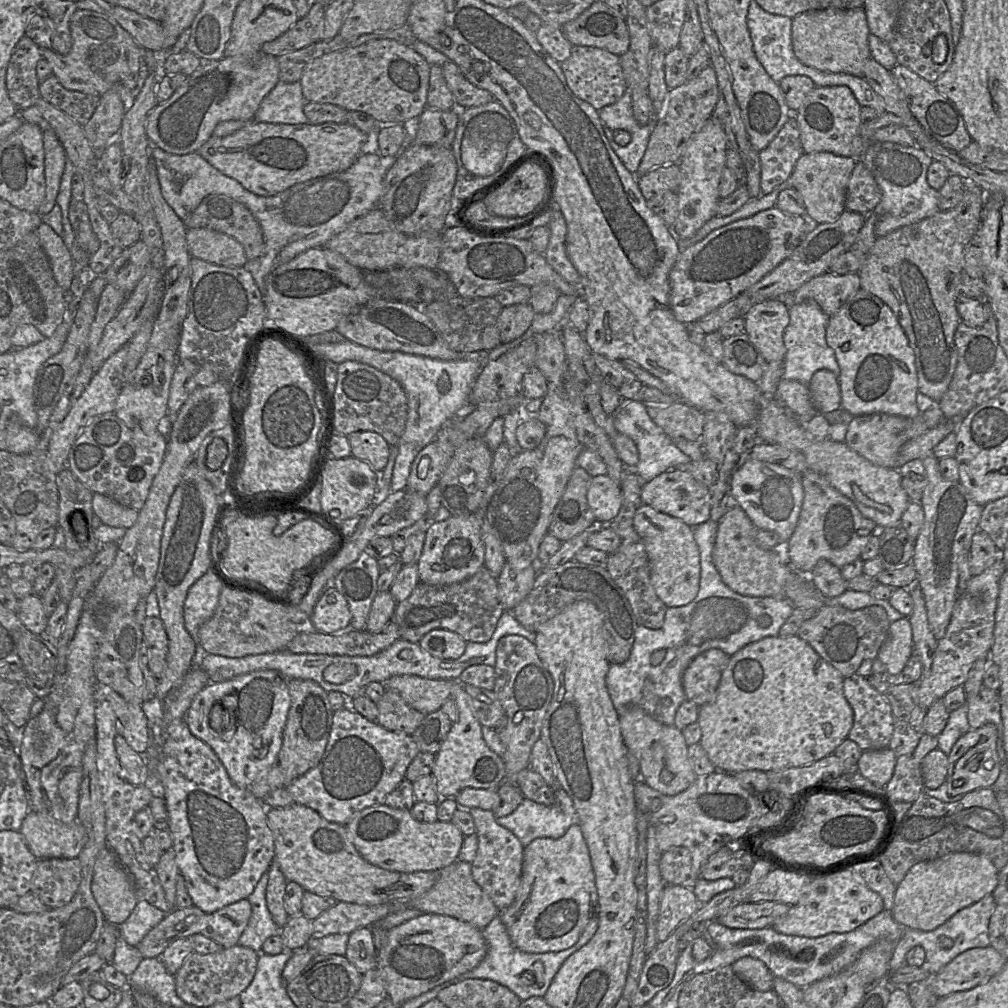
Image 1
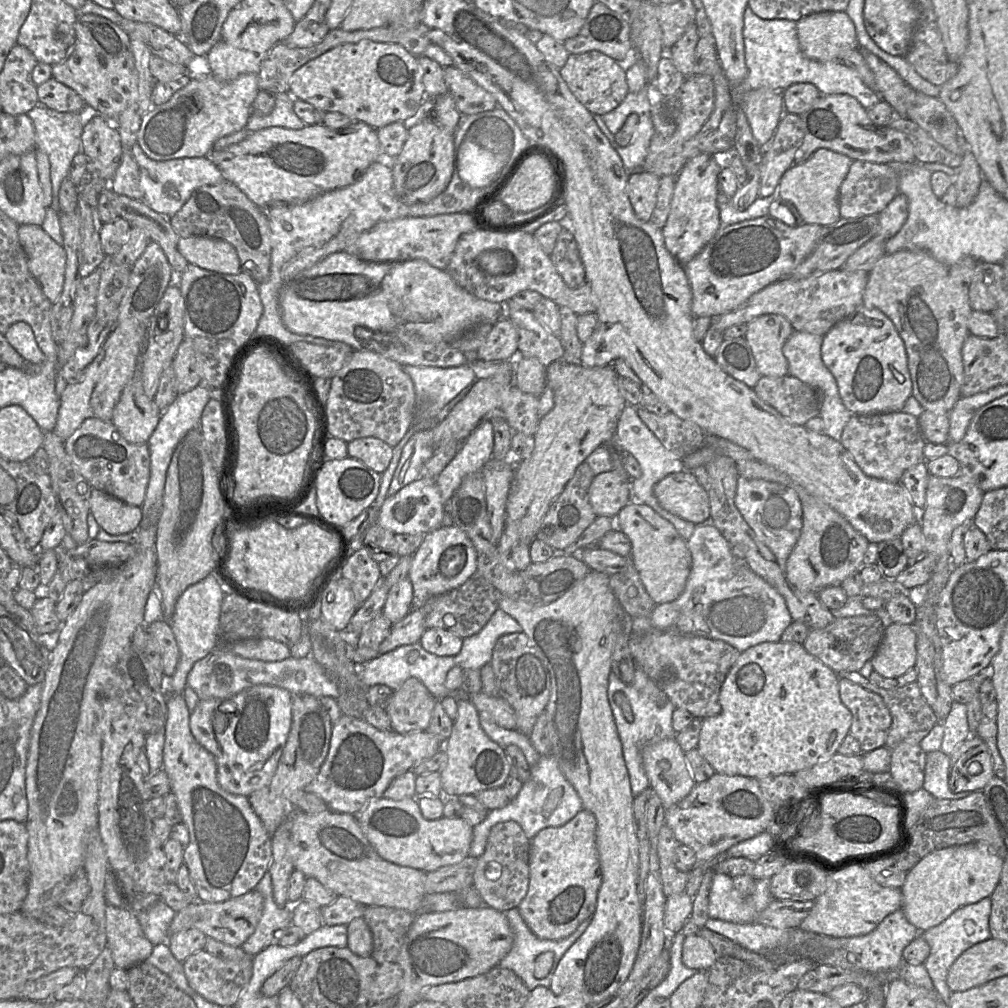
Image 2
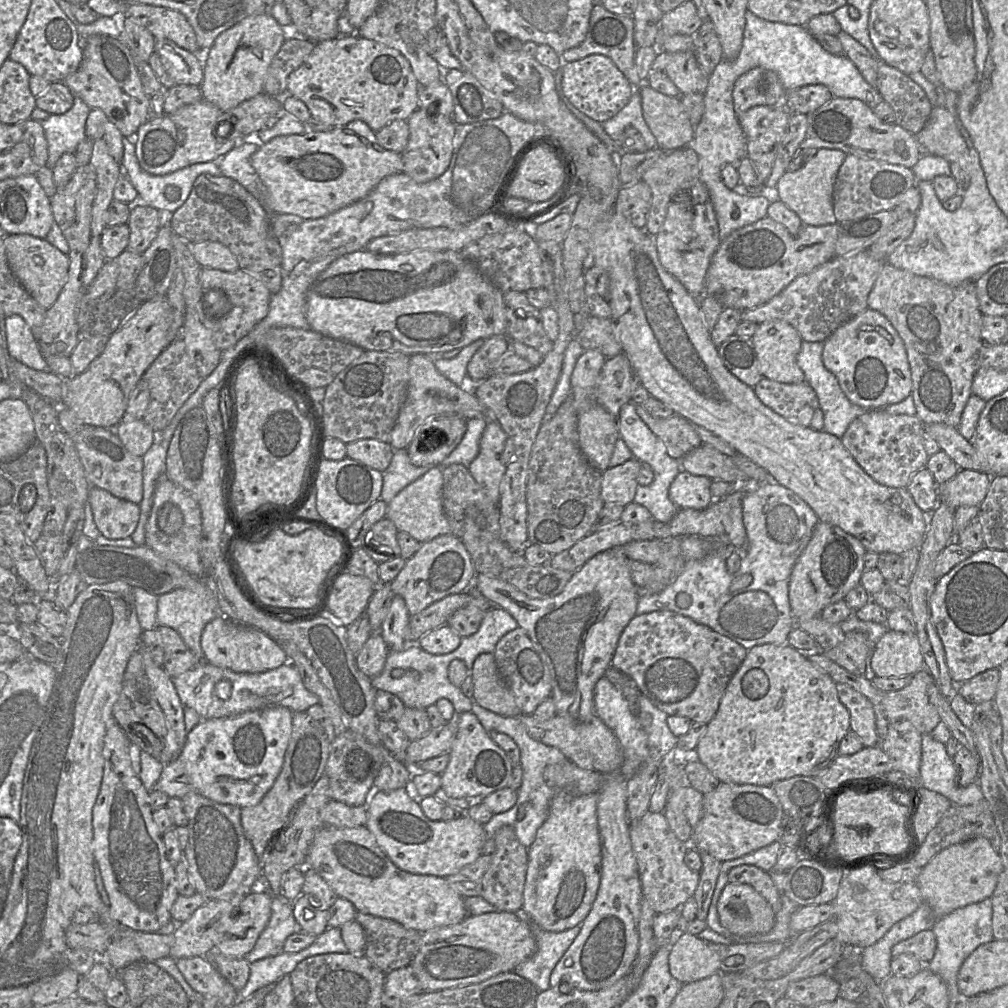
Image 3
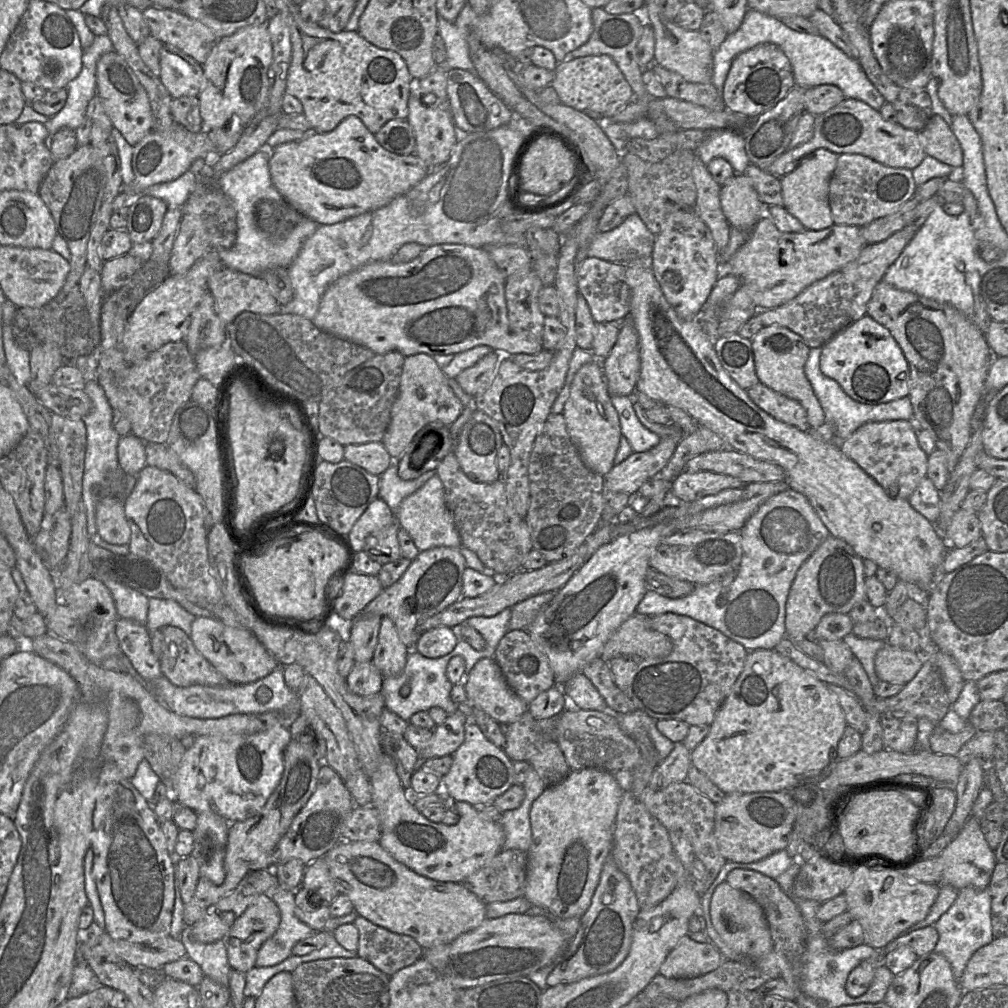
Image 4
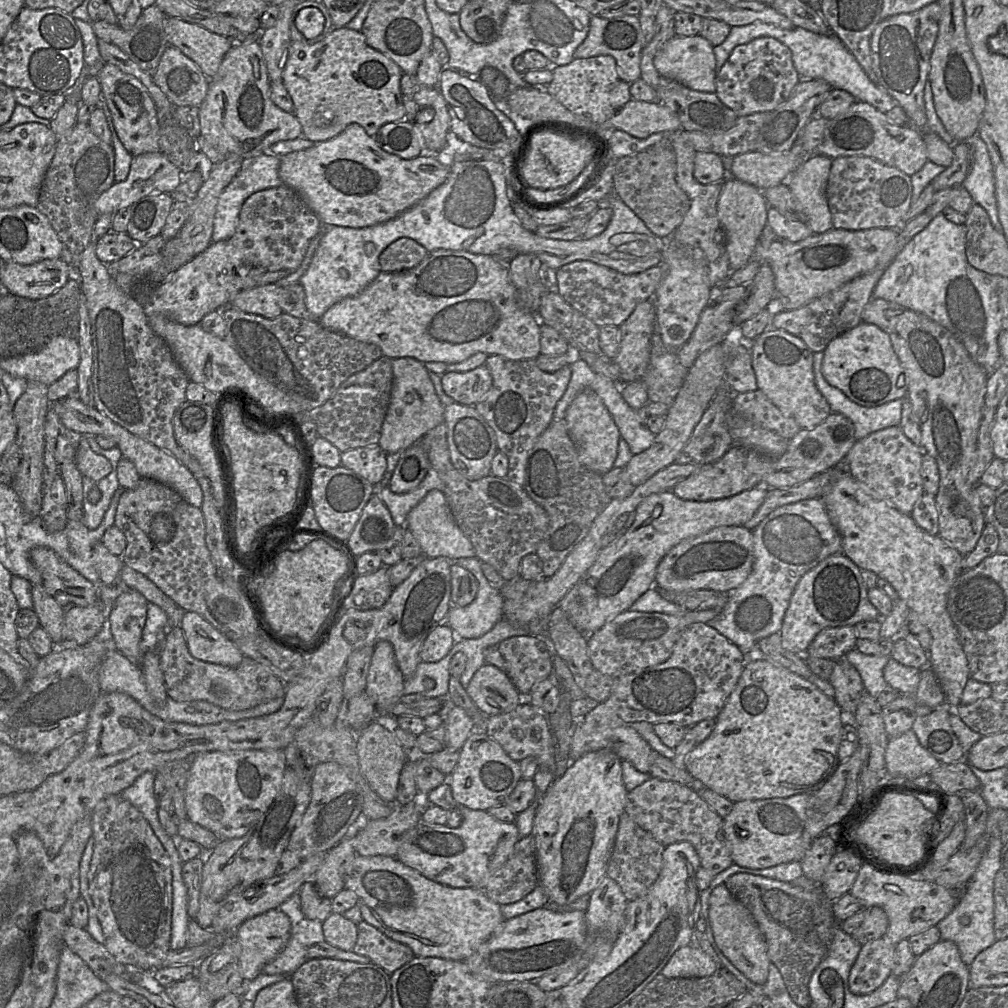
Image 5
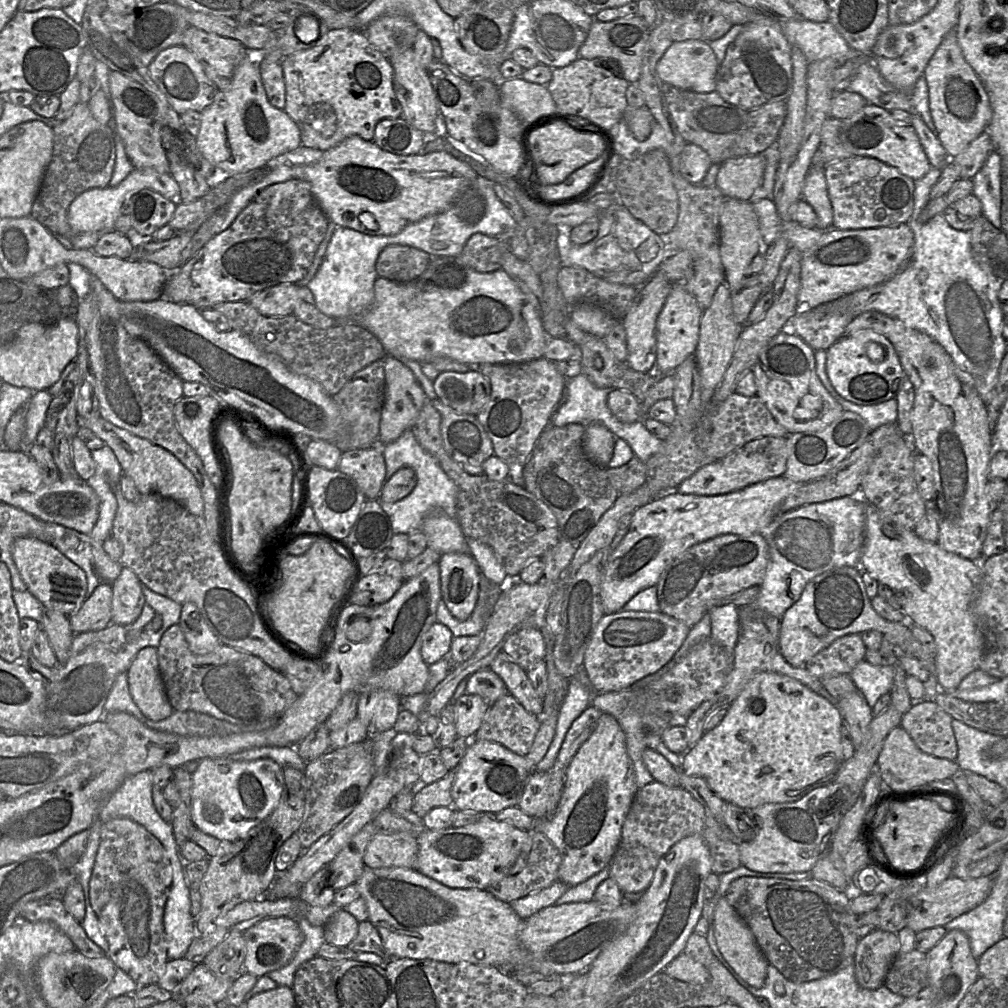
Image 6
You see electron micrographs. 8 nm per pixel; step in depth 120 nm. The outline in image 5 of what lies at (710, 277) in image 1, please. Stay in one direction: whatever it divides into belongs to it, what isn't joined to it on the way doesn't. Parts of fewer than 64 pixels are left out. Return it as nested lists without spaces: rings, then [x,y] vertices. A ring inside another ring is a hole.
[[[766,223],[757,241],[753,259],[771,267],[775,276],[773,311],[800,308],[874,269],[898,236],[898,228],[847,230],[832,228],[798,242],[779,237]]]

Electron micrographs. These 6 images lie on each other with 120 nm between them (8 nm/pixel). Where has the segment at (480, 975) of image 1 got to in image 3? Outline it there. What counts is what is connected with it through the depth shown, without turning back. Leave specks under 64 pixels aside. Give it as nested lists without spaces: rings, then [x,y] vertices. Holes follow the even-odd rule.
[[[523,908],[515,914],[529,925],[536,941],[536,951],[513,972],[533,983],[538,992],[545,991],[550,988],[552,970],[579,934],[581,924],[561,932],[551,932],[535,924]]]

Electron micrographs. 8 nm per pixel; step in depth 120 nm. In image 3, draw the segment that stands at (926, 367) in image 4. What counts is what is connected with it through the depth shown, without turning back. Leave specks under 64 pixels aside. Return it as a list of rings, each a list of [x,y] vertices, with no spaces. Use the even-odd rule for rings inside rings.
[[[885,262],[868,296],[868,308],[883,314],[893,325],[893,327],[895,328],[895,330],[904,342],[911,372],[911,396],[914,400],[916,416],[922,421],[924,425],[931,423],[942,423],[957,428],[960,424],[961,415],[965,408],[965,405],[970,396],[972,395],[972,382],[976,372],[978,371],[978,352],[984,344],[981,337],[983,314],[980,310],[979,301],[976,295],[975,282],[976,281],[968,280],[958,285],[948,285],[934,278],[919,276],[913,274],[908,270],[896,268],[888,262]]]

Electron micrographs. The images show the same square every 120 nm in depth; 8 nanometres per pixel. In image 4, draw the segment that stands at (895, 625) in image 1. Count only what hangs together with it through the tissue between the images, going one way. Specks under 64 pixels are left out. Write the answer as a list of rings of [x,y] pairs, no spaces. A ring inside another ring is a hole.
[[[886,644],[875,657],[875,671],[879,679],[891,684],[906,685],[921,669],[921,653],[900,649]]]

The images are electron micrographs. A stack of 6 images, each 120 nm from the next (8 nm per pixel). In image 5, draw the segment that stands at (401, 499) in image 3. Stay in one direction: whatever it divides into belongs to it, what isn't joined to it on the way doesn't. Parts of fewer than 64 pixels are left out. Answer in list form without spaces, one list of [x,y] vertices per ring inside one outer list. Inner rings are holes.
[[[433,489],[408,513],[405,527],[418,541],[422,554],[427,558],[445,557],[449,560],[476,557],[470,540],[458,527],[445,495],[442,491]]]

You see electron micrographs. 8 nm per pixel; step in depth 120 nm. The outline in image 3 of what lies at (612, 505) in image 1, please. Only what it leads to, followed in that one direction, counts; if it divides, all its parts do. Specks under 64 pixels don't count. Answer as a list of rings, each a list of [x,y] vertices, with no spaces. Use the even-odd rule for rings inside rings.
[[[632,457],[602,472],[600,494],[603,502],[616,503],[622,507],[633,502],[640,467],[641,462]]]

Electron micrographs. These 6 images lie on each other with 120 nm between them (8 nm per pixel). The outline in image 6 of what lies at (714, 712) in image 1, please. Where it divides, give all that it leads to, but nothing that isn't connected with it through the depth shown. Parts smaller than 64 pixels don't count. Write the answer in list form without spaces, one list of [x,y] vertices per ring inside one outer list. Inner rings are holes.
[[[775,672],[757,673],[740,692],[738,697],[728,707],[728,712],[721,722],[712,730],[705,732],[699,741],[690,747],[681,756],[681,766],[679,770],[689,776],[698,776],[705,779],[709,788],[725,802],[735,804],[744,809],[756,808],[767,803],[794,802],[804,795],[816,789],[828,785],[838,776],[844,761],[841,747],[841,727],[843,718],[837,706],[829,702],[821,695],[812,691],[809,687],[798,680]]]

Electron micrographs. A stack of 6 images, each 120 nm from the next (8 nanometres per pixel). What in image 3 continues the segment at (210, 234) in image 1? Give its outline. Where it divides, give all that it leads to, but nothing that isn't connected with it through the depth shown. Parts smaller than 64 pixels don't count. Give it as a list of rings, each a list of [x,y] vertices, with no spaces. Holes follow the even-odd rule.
[[[215,241],[190,243],[190,251],[202,268],[234,272],[239,269],[232,252],[223,244]]]

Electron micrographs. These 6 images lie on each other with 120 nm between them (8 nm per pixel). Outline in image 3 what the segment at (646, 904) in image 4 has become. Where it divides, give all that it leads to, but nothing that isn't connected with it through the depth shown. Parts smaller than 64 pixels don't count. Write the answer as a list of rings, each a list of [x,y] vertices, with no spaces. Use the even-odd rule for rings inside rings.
[[[650,810],[639,819],[629,819],[629,836],[637,861],[642,897],[657,914],[680,909],[694,895],[700,878],[700,872],[691,870],[685,863],[689,844],[676,837],[663,812]]]

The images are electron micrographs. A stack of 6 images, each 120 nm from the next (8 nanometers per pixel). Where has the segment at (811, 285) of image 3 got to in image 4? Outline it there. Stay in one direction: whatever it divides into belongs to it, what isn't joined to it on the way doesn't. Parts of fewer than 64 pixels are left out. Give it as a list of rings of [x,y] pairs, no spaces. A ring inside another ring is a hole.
[[[906,225],[886,240],[867,244],[855,260],[812,283],[792,300],[775,308],[758,310],[755,315],[763,326],[784,326],[801,336],[809,348],[822,348],[838,332],[867,314],[867,305],[874,287],[915,234],[913,226]]]

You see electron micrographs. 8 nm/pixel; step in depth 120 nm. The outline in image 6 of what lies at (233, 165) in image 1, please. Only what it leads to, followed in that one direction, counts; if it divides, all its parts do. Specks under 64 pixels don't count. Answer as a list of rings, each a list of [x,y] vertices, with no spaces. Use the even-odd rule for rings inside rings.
[[[357,135],[323,152],[319,161],[294,166],[296,178],[309,183],[311,192],[329,222],[370,236],[398,234],[407,225],[444,212],[461,190],[478,175],[465,163],[444,151],[428,154],[396,155],[380,149],[373,141]]]

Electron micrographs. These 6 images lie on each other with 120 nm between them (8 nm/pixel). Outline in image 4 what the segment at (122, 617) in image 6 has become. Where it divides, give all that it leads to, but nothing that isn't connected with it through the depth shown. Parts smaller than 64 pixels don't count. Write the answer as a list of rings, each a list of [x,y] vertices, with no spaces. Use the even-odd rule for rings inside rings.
[[[119,617],[115,632],[122,652],[141,679],[153,681],[162,676],[159,660],[152,653],[146,624]]]

